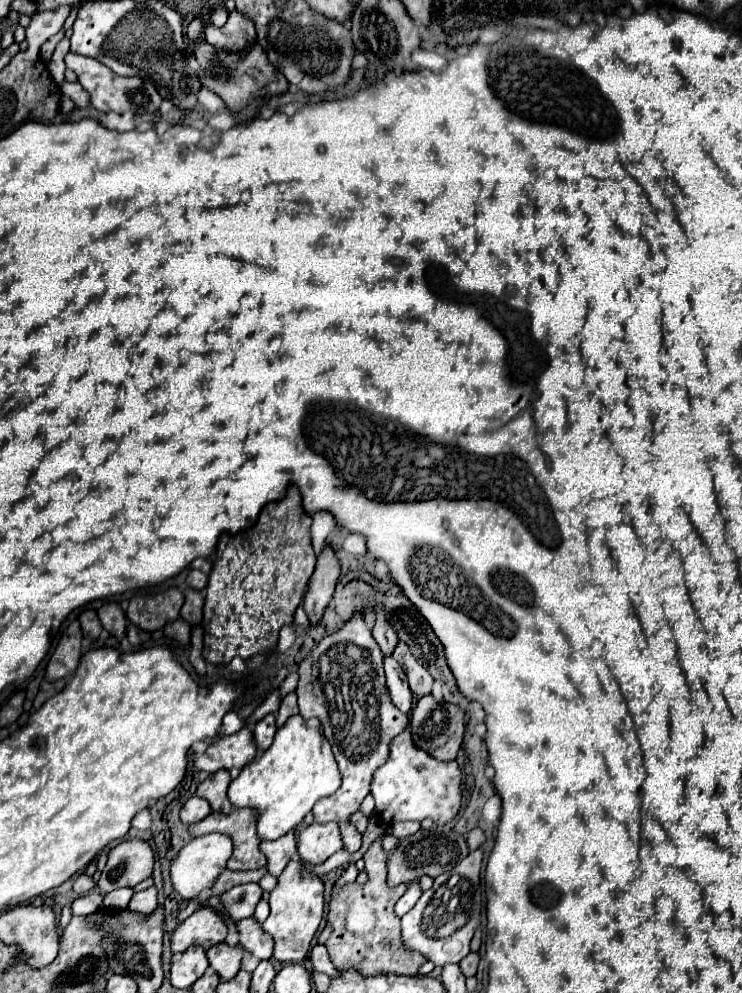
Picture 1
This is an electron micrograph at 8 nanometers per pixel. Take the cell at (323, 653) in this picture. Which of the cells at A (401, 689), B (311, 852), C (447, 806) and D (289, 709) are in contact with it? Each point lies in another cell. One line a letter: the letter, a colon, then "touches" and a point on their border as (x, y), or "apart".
A: touches (388, 689)
B: touches (327, 822)
C: touches (386, 759)
D: touches (297, 701)

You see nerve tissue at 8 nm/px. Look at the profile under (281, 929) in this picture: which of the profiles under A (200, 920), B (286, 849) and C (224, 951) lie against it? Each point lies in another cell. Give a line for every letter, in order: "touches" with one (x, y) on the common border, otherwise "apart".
A: apart
B: touches (285, 866)
C: apart

